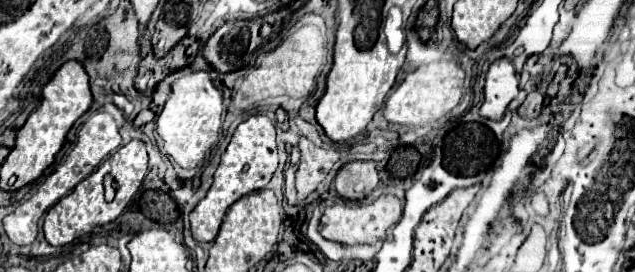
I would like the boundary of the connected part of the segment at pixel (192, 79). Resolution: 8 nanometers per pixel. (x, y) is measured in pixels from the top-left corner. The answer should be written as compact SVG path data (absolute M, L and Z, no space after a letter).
M207 71L187 73L185 77L175 81L167 103L155 117L155 133L163 141L161 151L169 155L169 159L173 159L179 167L195 169L205 161L205 155L219 141L223 115L225 115L223 95L211 83L209 73Z

